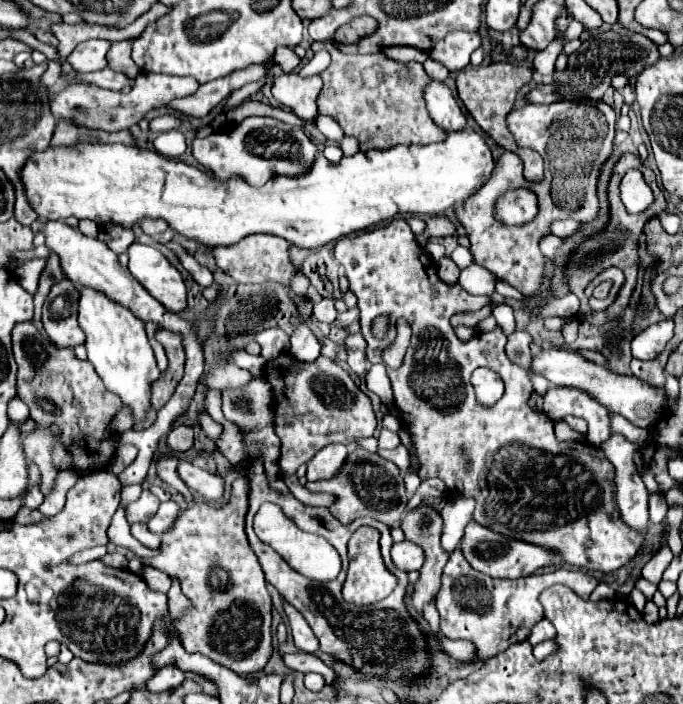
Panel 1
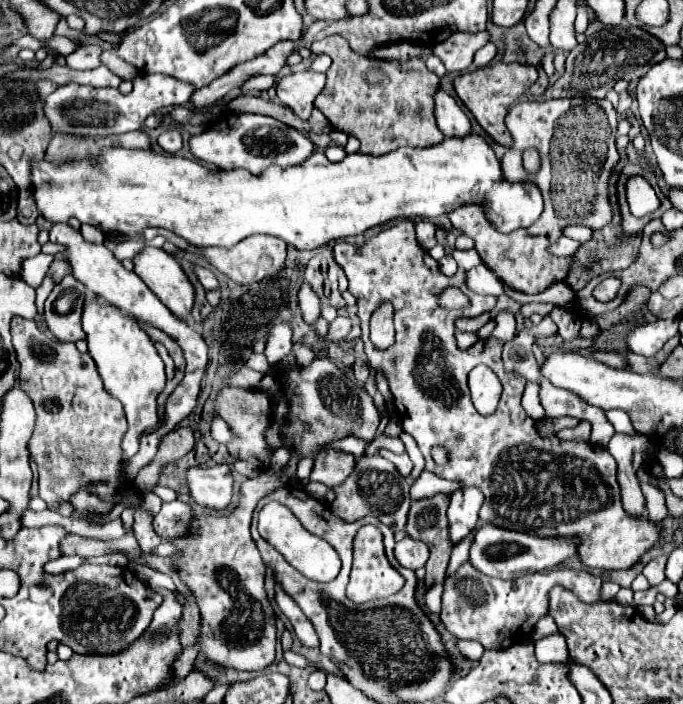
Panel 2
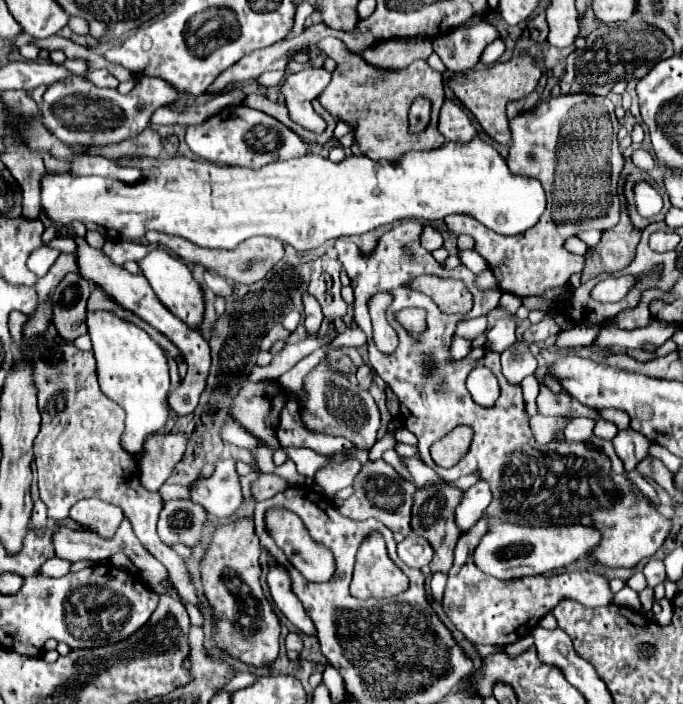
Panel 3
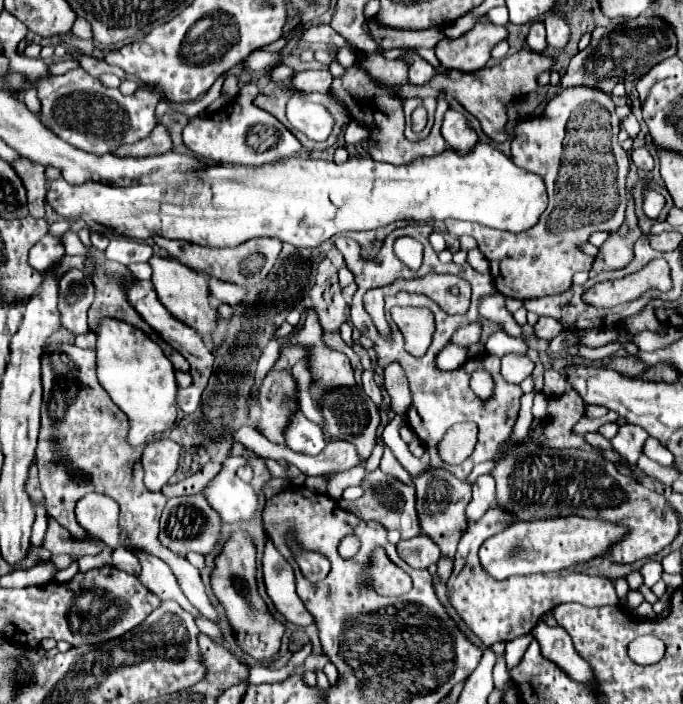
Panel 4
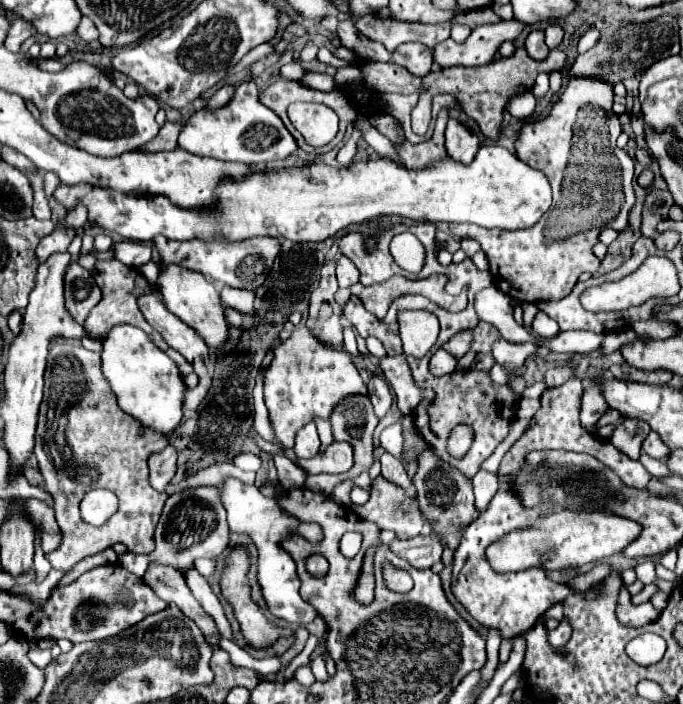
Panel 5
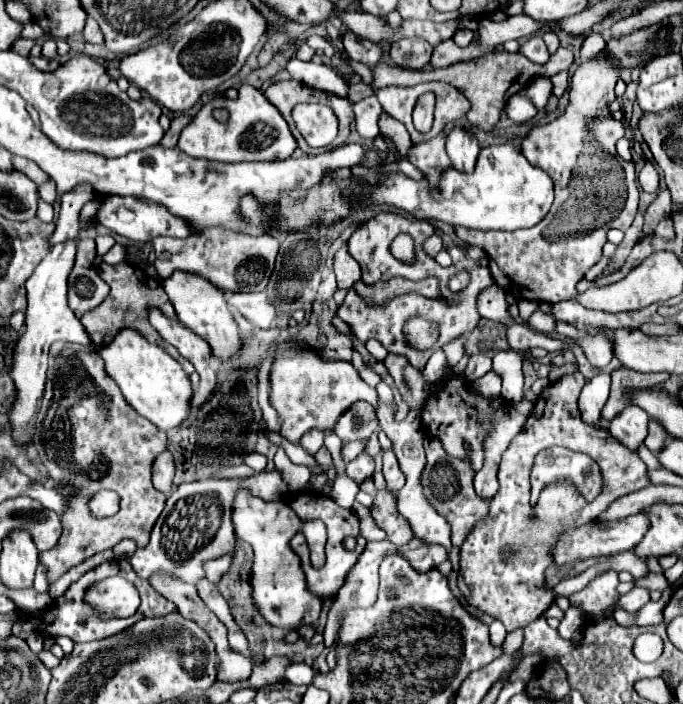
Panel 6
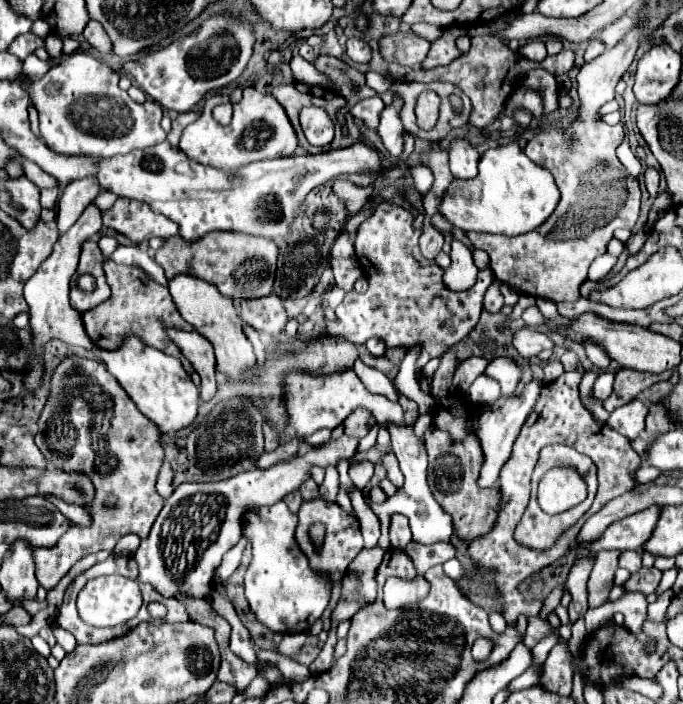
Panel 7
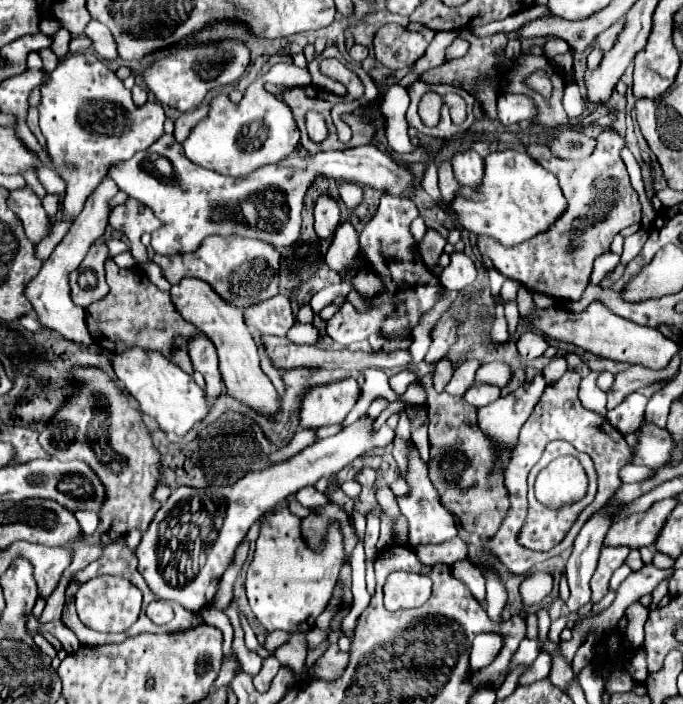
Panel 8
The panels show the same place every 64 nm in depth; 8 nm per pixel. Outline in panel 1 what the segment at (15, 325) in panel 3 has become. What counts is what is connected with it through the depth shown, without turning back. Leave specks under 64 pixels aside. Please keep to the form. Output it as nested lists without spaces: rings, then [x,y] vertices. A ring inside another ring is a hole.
[[[32,322],[16,324],[12,330],[12,348],[18,364],[18,396],[30,406],[30,416],[36,424],[34,432],[24,438],[26,458],[36,462],[40,470],[40,492],[46,496],[56,482],[60,468],[52,462],[52,450],[60,444],[72,462],[72,468],[80,474],[94,470],[106,470],[116,452],[112,436],[112,418],[122,408],[122,400],[108,392],[96,376],[96,370],[88,360],[78,360],[72,348],[56,348],[48,342]],[[48,426],[58,426],[60,432],[40,432]],[[138,522],[138,524],[132,524],[130,531],[132,536],[134,536],[142,546],[146,546],[146,548],[158,548],[158,546],[160,546],[160,536],[152,534],[146,524],[140,524],[140,522]]]

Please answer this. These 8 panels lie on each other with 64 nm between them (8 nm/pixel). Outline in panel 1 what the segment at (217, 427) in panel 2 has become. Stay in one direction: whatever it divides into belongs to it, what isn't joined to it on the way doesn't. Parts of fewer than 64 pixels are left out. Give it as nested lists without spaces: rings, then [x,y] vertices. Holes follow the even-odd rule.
[[[208,414],[200,416],[200,424],[202,424],[202,428],[204,428],[206,436],[208,436],[208,438],[212,438],[214,442],[222,436],[222,424],[218,424],[216,420],[212,420]]]

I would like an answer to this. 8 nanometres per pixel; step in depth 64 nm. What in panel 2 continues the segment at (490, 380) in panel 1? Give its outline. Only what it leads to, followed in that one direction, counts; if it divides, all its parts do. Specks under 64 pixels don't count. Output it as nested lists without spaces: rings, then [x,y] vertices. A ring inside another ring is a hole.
[[[480,364],[470,372],[468,388],[472,392],[472,402],[480,414],[492,414],[496,410],[502,394],[502,384],[488,366]]]

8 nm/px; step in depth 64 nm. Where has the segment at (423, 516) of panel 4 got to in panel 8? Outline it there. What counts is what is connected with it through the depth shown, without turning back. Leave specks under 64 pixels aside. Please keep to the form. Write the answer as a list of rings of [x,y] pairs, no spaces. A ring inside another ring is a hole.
[[[424,376],[422,384],[426,386],[426,392],[428,392],[428,438],[430,438],[430,456],[432,456],[430,458],[430,480],[434,488],[440,492],[442,504],[460,518],[462,528],[482,536],[484,540],[490,540],[498,532],[500,520],[504,520],[508,512],[508,490],[504,488],[504,468],[488,476],[488,468],[492,468],[492,444],[488,444],[488,436],[484,436],[480,428],[476,428],[478,410],[466,404],[464,398],[460,396],[450,396],[446,392],[438,394],[432,388],[430,376]]]

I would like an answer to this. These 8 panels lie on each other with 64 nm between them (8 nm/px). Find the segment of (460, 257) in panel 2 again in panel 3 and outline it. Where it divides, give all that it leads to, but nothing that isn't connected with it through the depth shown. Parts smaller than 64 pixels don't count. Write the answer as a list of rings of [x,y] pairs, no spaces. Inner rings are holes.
[[[464,250],[464,252],[460,252],[460,258],[462,258],[462,264],[468,266],[474,274],[480,274],[480,272],[488,270],[486,260],[476,250]]]

